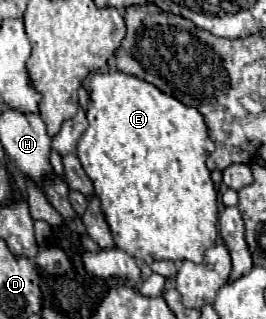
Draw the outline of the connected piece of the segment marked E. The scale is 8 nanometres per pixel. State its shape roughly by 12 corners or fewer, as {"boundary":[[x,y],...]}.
{"boundary":[[122,71],[90,81],[78,159],[116,245],[202,261],[206,121]]}

